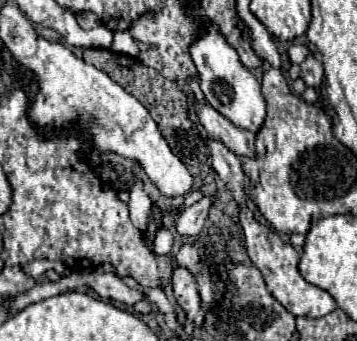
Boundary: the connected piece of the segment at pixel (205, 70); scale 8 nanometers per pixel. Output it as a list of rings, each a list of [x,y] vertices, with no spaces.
[[[202,21],[196,39],[190,43],[190,55],[198,69],[200,89],[206,97],[206,101],[226,115],[234,125],[242,129],[250,129],[256,133],[262,127],[264,115],[266,115],[266,101],[260,93],[260,83],[256,77],[242,65],[236,49],[226,41],[226,37],[220,33],[218,25],[210,21]]]

